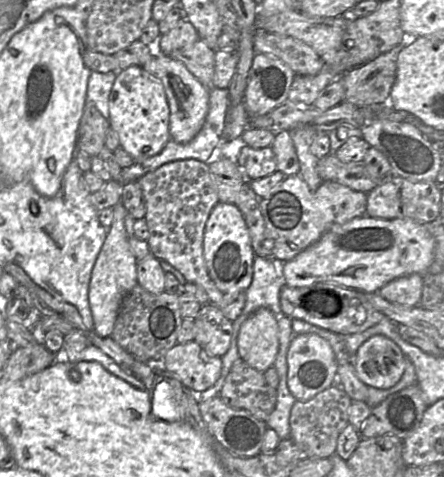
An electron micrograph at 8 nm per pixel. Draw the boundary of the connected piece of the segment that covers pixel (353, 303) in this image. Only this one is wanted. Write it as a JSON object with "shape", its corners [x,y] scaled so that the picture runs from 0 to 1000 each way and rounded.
{"shape":[[[718,591],[700,600],[664,604],[640,597],[631,612],[631,639],[640,660],[655,669],[685,671],[766,702],[813,698],[845,683],[867,665],[827,629],[818,612],[750,593]]]}

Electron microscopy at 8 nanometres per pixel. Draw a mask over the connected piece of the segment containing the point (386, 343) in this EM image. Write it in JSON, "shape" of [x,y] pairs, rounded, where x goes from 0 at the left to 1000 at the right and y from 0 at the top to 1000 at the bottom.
{"shape":[[[845,702],[806,730],[795,763],[818,803],[872,816],[903,795],[912,776],[912,744],[885,713]]]}

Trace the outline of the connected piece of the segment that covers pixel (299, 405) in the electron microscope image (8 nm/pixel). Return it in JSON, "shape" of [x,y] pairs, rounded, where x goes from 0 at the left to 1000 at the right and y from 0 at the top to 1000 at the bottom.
{"shape":[[[743,809],[691,841],[669,839],[653,864],[653,916],[687,935],[694,960],[741,960],[757,945],[759,918],[782,893],[793,845],[775,816]]]}

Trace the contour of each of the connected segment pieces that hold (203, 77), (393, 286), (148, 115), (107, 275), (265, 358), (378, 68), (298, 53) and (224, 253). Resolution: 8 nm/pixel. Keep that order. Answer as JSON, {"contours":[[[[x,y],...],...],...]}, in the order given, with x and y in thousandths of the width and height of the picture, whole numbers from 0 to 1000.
{"contours":[[[[446,82],[428,99],[394,105],[381,117],[408,128],[462,182],[482,184],[484,105],[455,84]]],[[[923,574],[878,589],[851,616],[885,637],[935,644],[946,635],[950,608],[953,574]]],[[[320,138],[268,147],[245,199],[245,262],[268,287],[270,306],[318,340],[360,321],[385,291],[383,229],[367,176]]],[[[273,419],[252,436],[255,465],[241,480],[239,501],[209,558],[198,614],[212,696],[225,706],[245,706],[252,700],[277,625],[311,595],[311,545],[291,514],[291,497],[282,482],[282,455],[288,444]]],[[[586,646],[543,681],[536,700],[541,751],[568,771],[595,780],[615,769],[628,736],[626,665]]],[[[905,94],[775,155],[777,210],[802,222],[833,222],[876,212],[892,170],[894,130]]],[[[579,65],[572,105],[633,124],[667,157],[714,157],[732,143],[723,119],[689,90],[646,73]]],[[[493,421],[475,442],[459,486],[459,543],[471,579],[505,614],[554,610],[570,585],[574,530],[559,474],[541,438]]]]}

